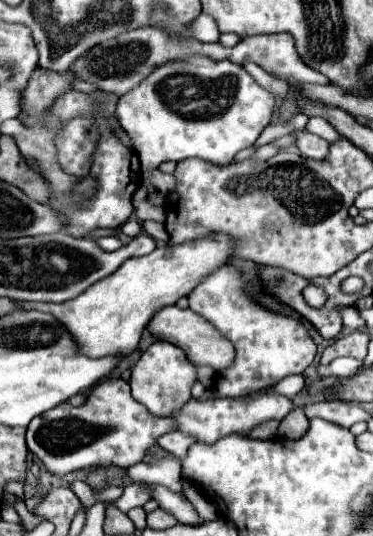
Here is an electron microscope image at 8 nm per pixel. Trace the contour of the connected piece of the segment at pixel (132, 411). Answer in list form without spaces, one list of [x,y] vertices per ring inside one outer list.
[[[122,379],[102,381],[92,387],[84,405],[72,407],[68,401],[34,417],[26,429],[26,445],[40,459],[48,473],[66,475],[76,469],[114,463],[132,467],[158,445],[158,437],[176,431],[178,423],[166,417],[154,417],[142,403],[130,395],[130,385]]]

